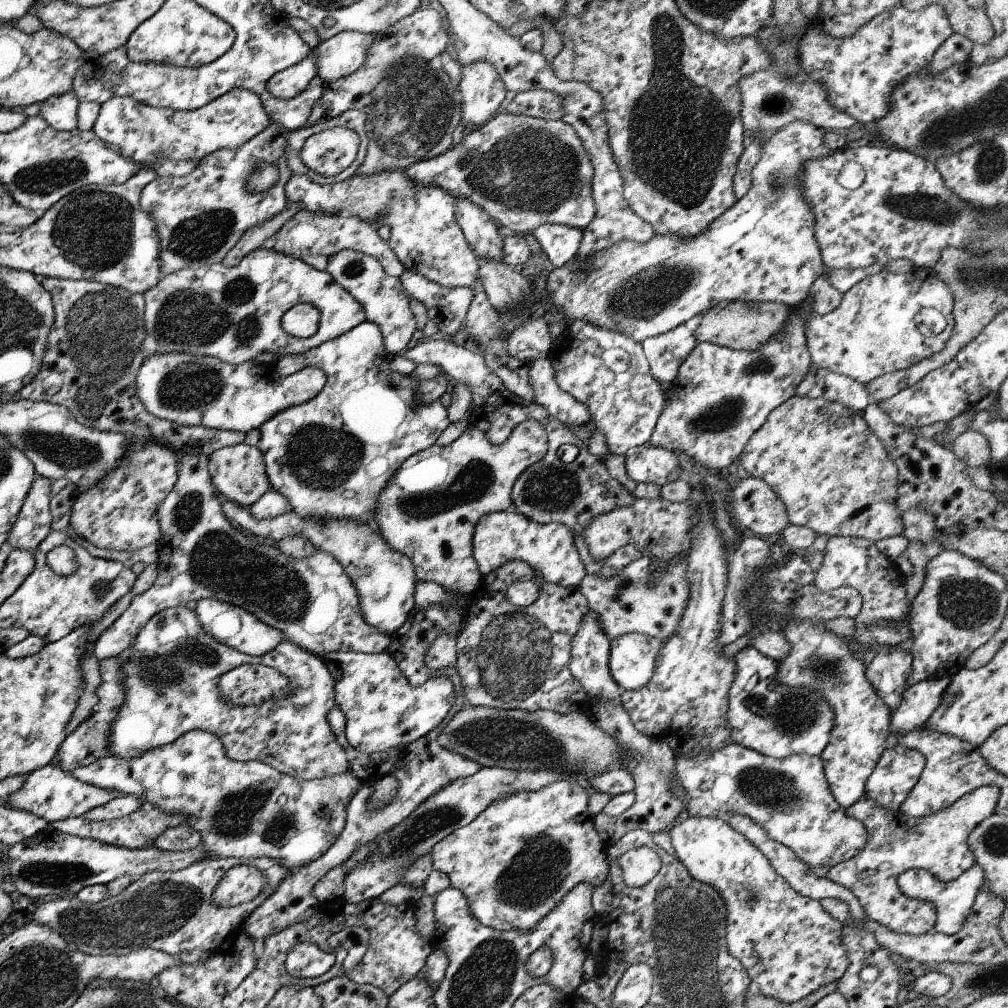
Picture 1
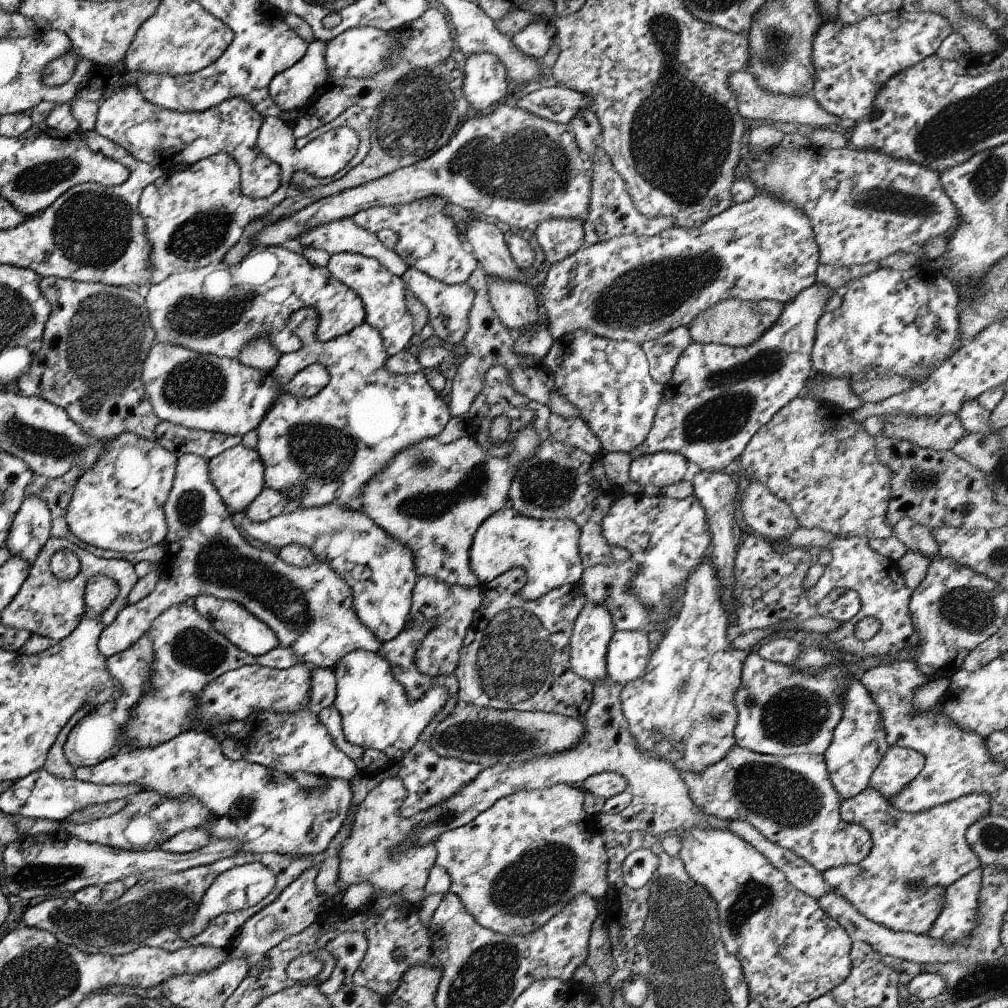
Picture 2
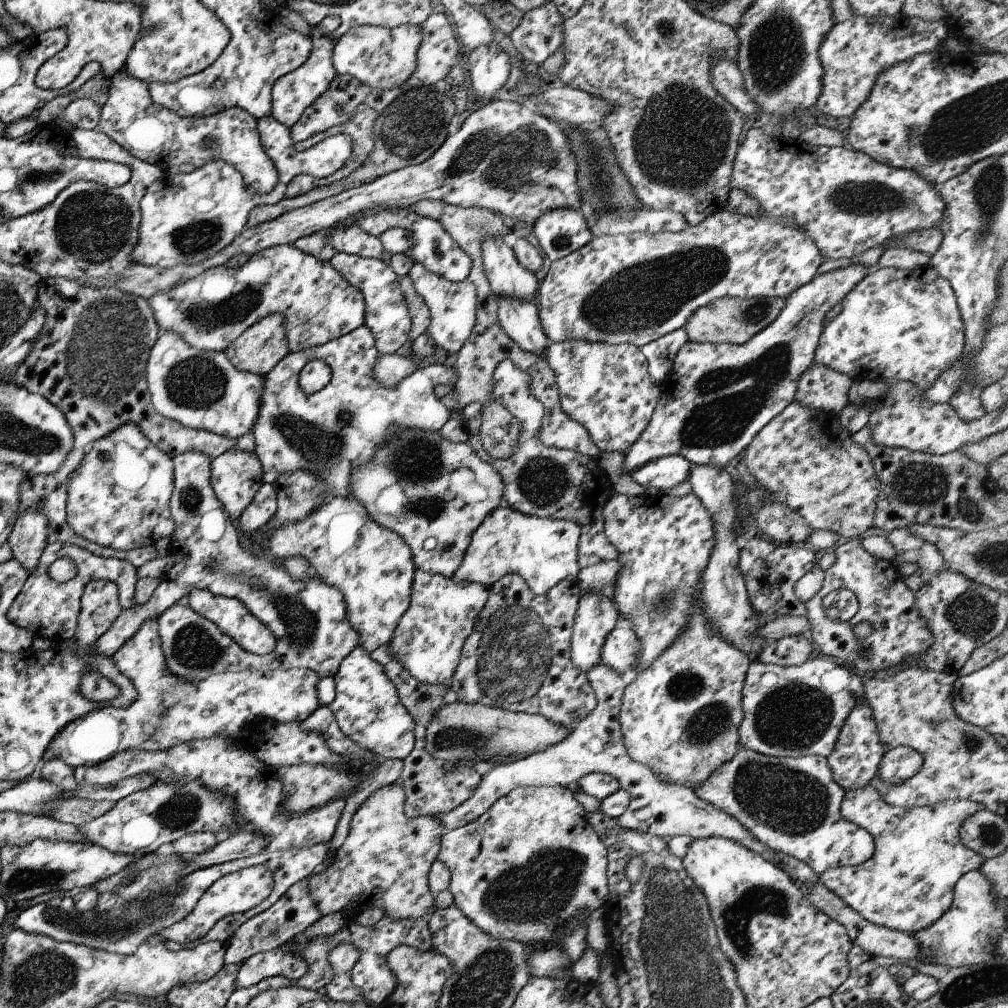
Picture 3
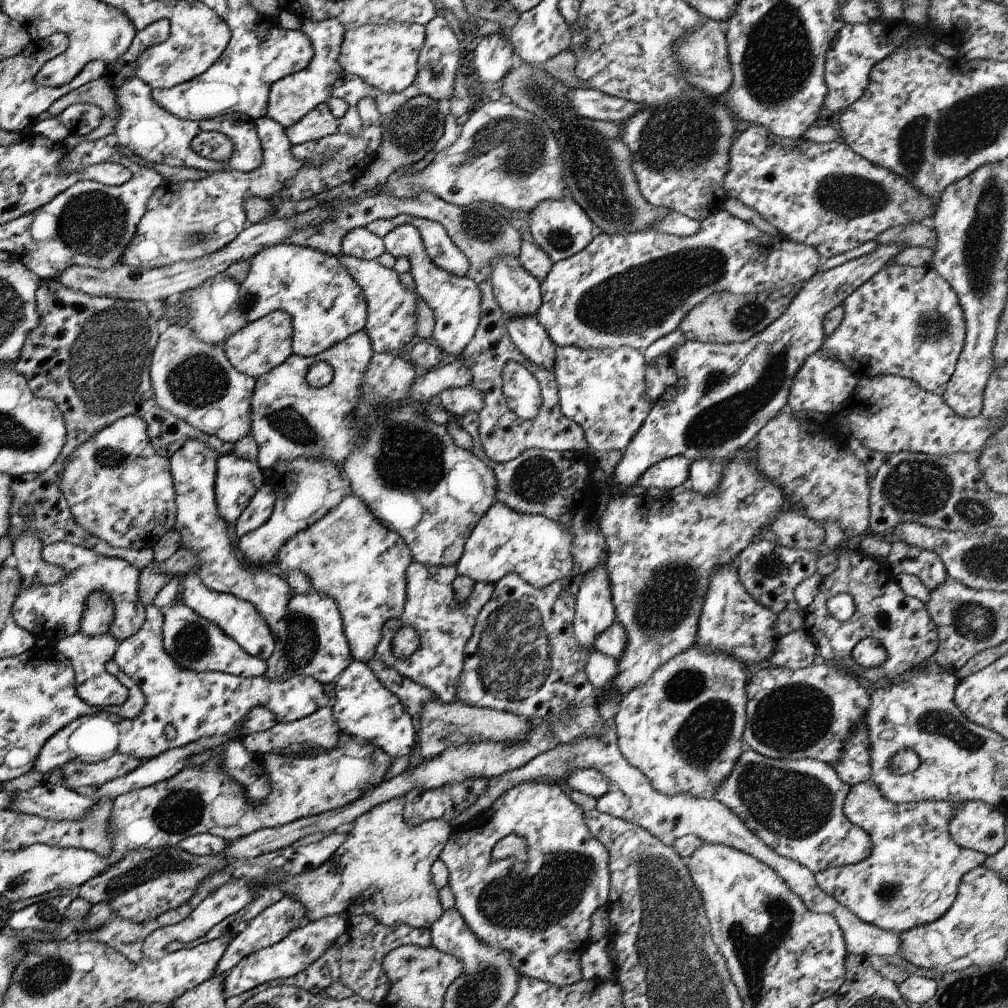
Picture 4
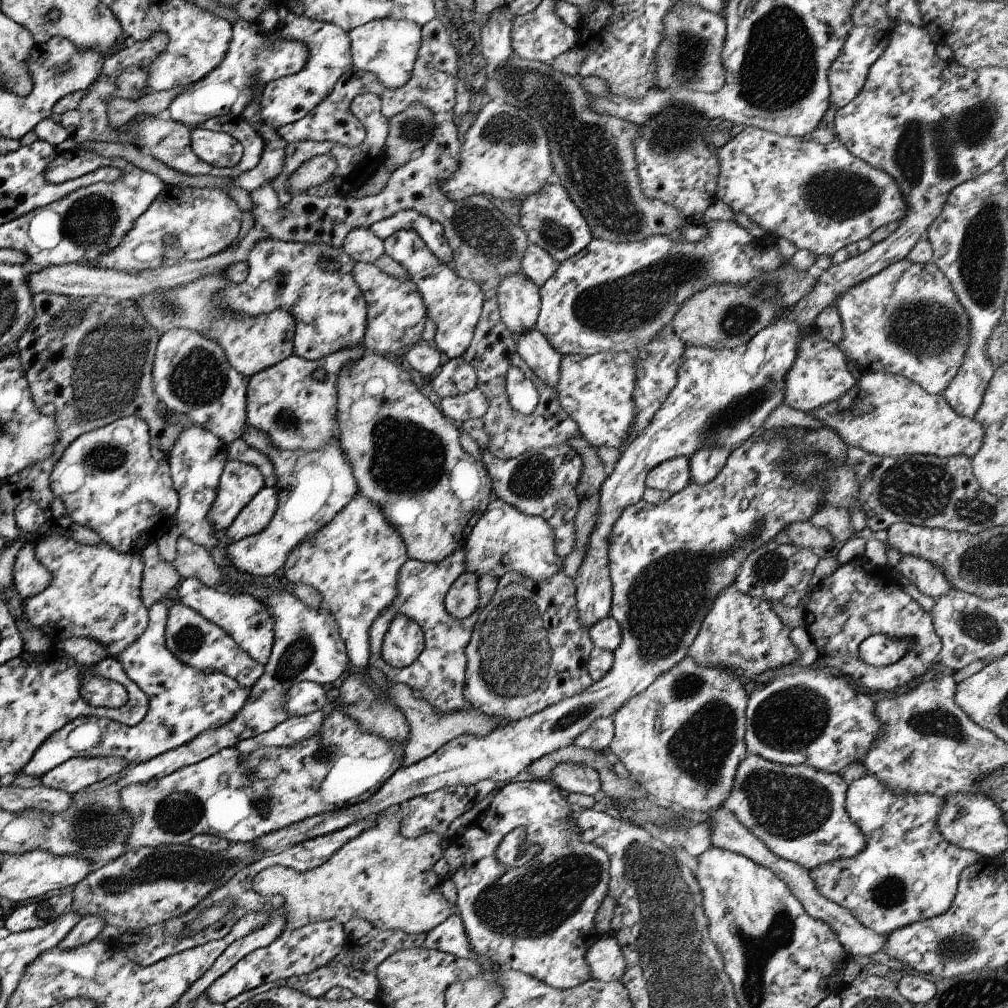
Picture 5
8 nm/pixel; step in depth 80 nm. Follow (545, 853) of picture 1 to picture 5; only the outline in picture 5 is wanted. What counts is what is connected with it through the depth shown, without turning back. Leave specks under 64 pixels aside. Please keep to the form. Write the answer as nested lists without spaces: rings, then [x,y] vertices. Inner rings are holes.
[[[512,780],[509,783],[500,784],[496,788],[491,802],[489,802],[484,814],[479,818],[475,828],[468,828],[463,834],[454,836],[448,839],[448,843],[442,852],[442,856],[449,865],[448,876],[453,880],[456,888],[456,901],[454,902],[454,908],[456,914],[460,917],[469,946],[472,952],[477,957],[486,957],[491,963],[497,964],[499,967],[505,969],[515,969],[522,973],[528,974],[533,978],[537,978],[538,981],[543,981],[547,986],[565,990],[573,988],[590,978],[590,968],[588,962],[585,960],[585,953],[588,952],[588,948],[593,944],[600,935],[594,930],[593,916],[595,916],[595,910],[599,908],[599,904],[606,897],[608,889],[608,882],[610,879],[608,873],[608,856],[607,853],[593,843],[584,843],[578,839],[578,827],[574,826],[572,819],[570,818],[570,810],[566,800],[559,794],[559,789],[551,782],[551,780],[543,782],[543,780]],[[516,826],[524,826],[525,836],[523,839],[524,847],[527,845],[536,844],[543,846],[542,852],[534,855],[527,864],[521,867],[508,867],[503,863],[497,861],[495,857],[495,848],[505,834],[509,830],[513,830]]]

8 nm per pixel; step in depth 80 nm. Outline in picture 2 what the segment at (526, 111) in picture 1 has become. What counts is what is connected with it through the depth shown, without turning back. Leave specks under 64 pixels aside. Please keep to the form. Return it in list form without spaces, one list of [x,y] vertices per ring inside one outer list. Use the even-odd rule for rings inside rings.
[[[563,85],[541,87],[516,101],[515,107],[545,120],[566,125],[572,121],[591,102],[583,93],[576,89],[568,89]]]

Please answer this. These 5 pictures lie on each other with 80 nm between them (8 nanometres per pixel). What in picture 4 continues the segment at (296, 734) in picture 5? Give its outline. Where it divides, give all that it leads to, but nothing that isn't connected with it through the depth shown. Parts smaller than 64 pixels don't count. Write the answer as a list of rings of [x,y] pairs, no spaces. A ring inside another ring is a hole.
[[[325,706],[305,718],[294,722],[278,722],[267,731],[249,734],[241,742],[247,752],[255,756],[281,752],[301,742],[331,750],[339,740],[339,732],[340,727],[334,722],[329,706]]]

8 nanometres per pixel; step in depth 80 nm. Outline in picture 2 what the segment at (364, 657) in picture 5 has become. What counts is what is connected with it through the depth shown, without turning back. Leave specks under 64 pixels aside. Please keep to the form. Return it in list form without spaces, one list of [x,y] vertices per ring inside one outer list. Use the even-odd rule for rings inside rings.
[[[327,503],[320,507],[297,507],[290,513],[281,513],[265,522],[258,523],[251,522],[244,515],[244,511],[231,516],[235,526],[241,526],[243,532],[261,540],[263,544],[267,544],[275,551],[287,545],[299,545],[311,551],[315,560],[328,563],[331,570],[349,585],[355,616],[380,643],[395,638],[406,626],[411,604],[411,591],[418,577],[414,571],[411,551],[379,528],[361,508],[353,506],[353,509],[348,509],[337,503]]]

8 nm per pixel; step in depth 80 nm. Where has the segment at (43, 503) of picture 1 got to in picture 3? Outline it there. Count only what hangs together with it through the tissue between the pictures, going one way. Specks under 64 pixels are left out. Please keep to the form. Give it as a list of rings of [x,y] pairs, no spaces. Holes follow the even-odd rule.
[[[23,510],[14,521],[13,529],[7,538],[12,559],[17,560],[27,575],[32,574],[48,543],[47,518],[37,510]]]

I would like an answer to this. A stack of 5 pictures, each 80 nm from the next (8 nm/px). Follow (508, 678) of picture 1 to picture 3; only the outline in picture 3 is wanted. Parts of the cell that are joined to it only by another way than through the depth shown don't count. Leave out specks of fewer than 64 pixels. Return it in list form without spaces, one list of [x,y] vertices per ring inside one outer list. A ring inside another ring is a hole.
[[[515,572],[501,576],[487,586],[486,604],[475,618],[472,632],[461,648],[459,663],[449,680],[451,699],[510,712],[541,714],[555,724],[575,729],[596,704],[586,674],[577,672],[570,660],[569,640],[579,596],[579,586],[570,580],[557,582],[544,596],[533,596],[523,578]]]

